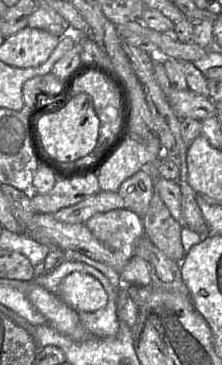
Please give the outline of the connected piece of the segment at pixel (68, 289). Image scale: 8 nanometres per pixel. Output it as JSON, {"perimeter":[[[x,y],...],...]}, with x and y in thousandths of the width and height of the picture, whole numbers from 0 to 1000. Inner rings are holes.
{"perimeter":[[[324,745],[275,773],[257,811],[351,858],[419,858],[482,836],[486,811],[419,756]]]}

